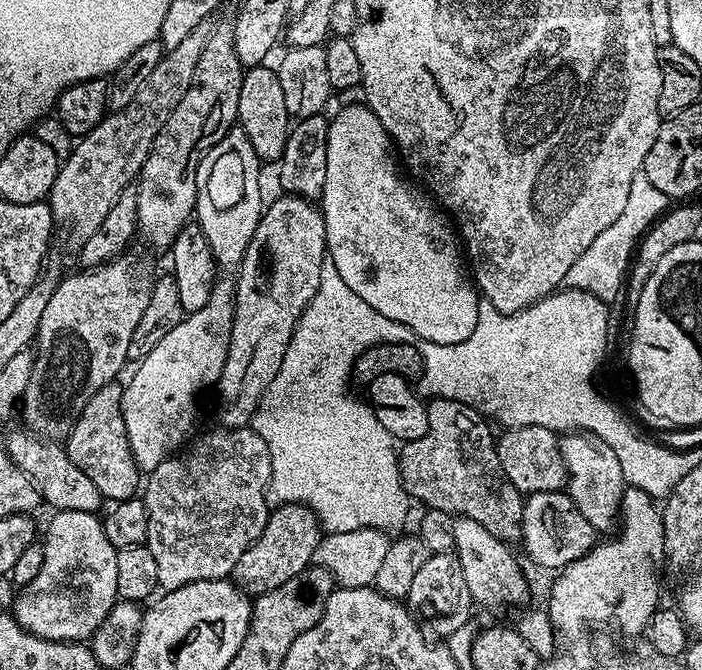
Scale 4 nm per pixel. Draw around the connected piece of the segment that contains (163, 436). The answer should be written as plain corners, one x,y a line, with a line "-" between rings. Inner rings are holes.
234,126
209,152
200,159
196,171
196,211
195,223
200,225
202,234
206,234
206,242
216,259
216,267
220,273
216,277
210,299
202,310
190,312
184,320
174,326
162,341
154,346
150,354
135,365
136,373
129,378
124,390
124,421
126,422
126,438
130,442
130,450
141,473
148,474
156,469
162,461
181,449
191,437
190,432
196,422
198,408
197,393
215,385
221,376
222,367
229,352
230,330
234,322
234,301
236,299
236,273
246,254
246,246
250,246
250,238
254,238
254,230
258,230
258,222
262,211
260,204
260,168
262,162
258,154
254,154
254,146
250,146
250,138
239,126

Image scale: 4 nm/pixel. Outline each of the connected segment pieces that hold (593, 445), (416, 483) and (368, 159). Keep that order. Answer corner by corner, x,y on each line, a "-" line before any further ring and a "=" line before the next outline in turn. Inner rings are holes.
576,430
560,440
560,453
568,471
566,491
574,506
582,510
582,518
586,518
586,522
590,522
590,526
594,526
597,533
611,533
618,524
620,503
626,487
622,478
622,465
614,450
610,450
610,446
602,442
602,438
=
432,398
427,401
428,429
422,438
409,440
399,449
399,468
401,482
413,501
421,500
429,509
447,512
453,517
465,516
478,526
483,526
494,534
494,538
505,542
519,541
524,527
525,493
517,490
514,482
506,478
506,470
502,470
502,462
496,453
496,440
488,427
489,421
481,416
477,408
470,407
457,400
441,400
=
367,103
348,104
336,117
333,115
329,119
328,137
326,138
326,186
324,195
318,201
318,207
324,213
326,246
328,247
327,259
334,266
334,270
338,270
338,274
342,274
342,282
346,282
346,286
350,286
350,290
354,290
354,294
358,294
358,298
362,298
362,302
366,302
366,306
374,306
374,310
378,310
378,314
386,314
386,318
402,322
420,340
429,340
442,345
466,342
466,338
470,338
470,334
474,334
474,326
478,326
478,310
482,303
481,293
478,291
473,277
466,271
466,260
462,255
462,248
458,243
458,236
453,225
446,219
445,213
434,203
433,197
421,191
415,183
407,184
403,175
405,176
405,173
398,163
392,138
382,126
382,122
378,122
375,114
368,109

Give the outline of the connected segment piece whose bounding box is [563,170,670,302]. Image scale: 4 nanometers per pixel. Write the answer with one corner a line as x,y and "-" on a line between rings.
641,170
630,182
630,194
626,197
626,206
622,214
618,214
617,220
612,223
582,254
578,254
578,262
570,266
569,272
563,282
564,288
577,288
583,292
589,292
597,296
599,300
612,302
616,295
623,293
626,288
626,277
630,272
630,263
634,253
644,235
670,207
670,198
662,194
662,190
656,189
654,182
646,178

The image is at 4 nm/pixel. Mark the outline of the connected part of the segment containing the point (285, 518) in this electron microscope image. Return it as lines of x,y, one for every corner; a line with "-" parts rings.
282,504
268,514
265,529
258,539
242,554
231,572
236,587
255,598
270,590
278,590
282,582
290,582
315,561
322,539
320,519
304,504

